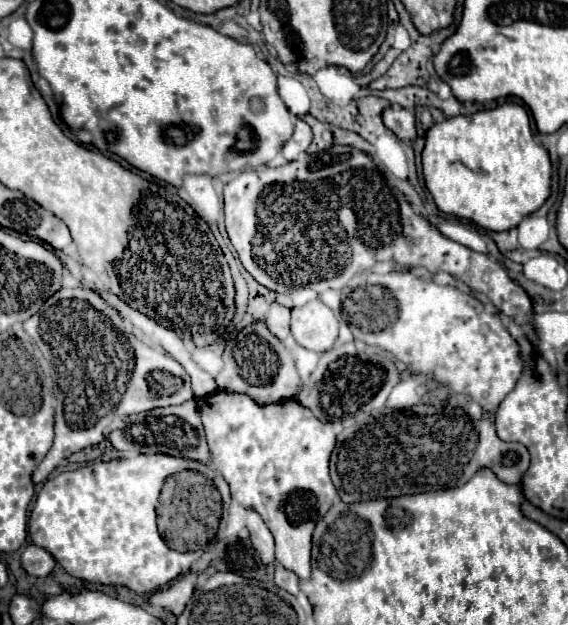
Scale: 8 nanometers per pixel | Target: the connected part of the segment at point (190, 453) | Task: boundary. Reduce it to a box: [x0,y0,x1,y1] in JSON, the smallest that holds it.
[111,403,211,463]

